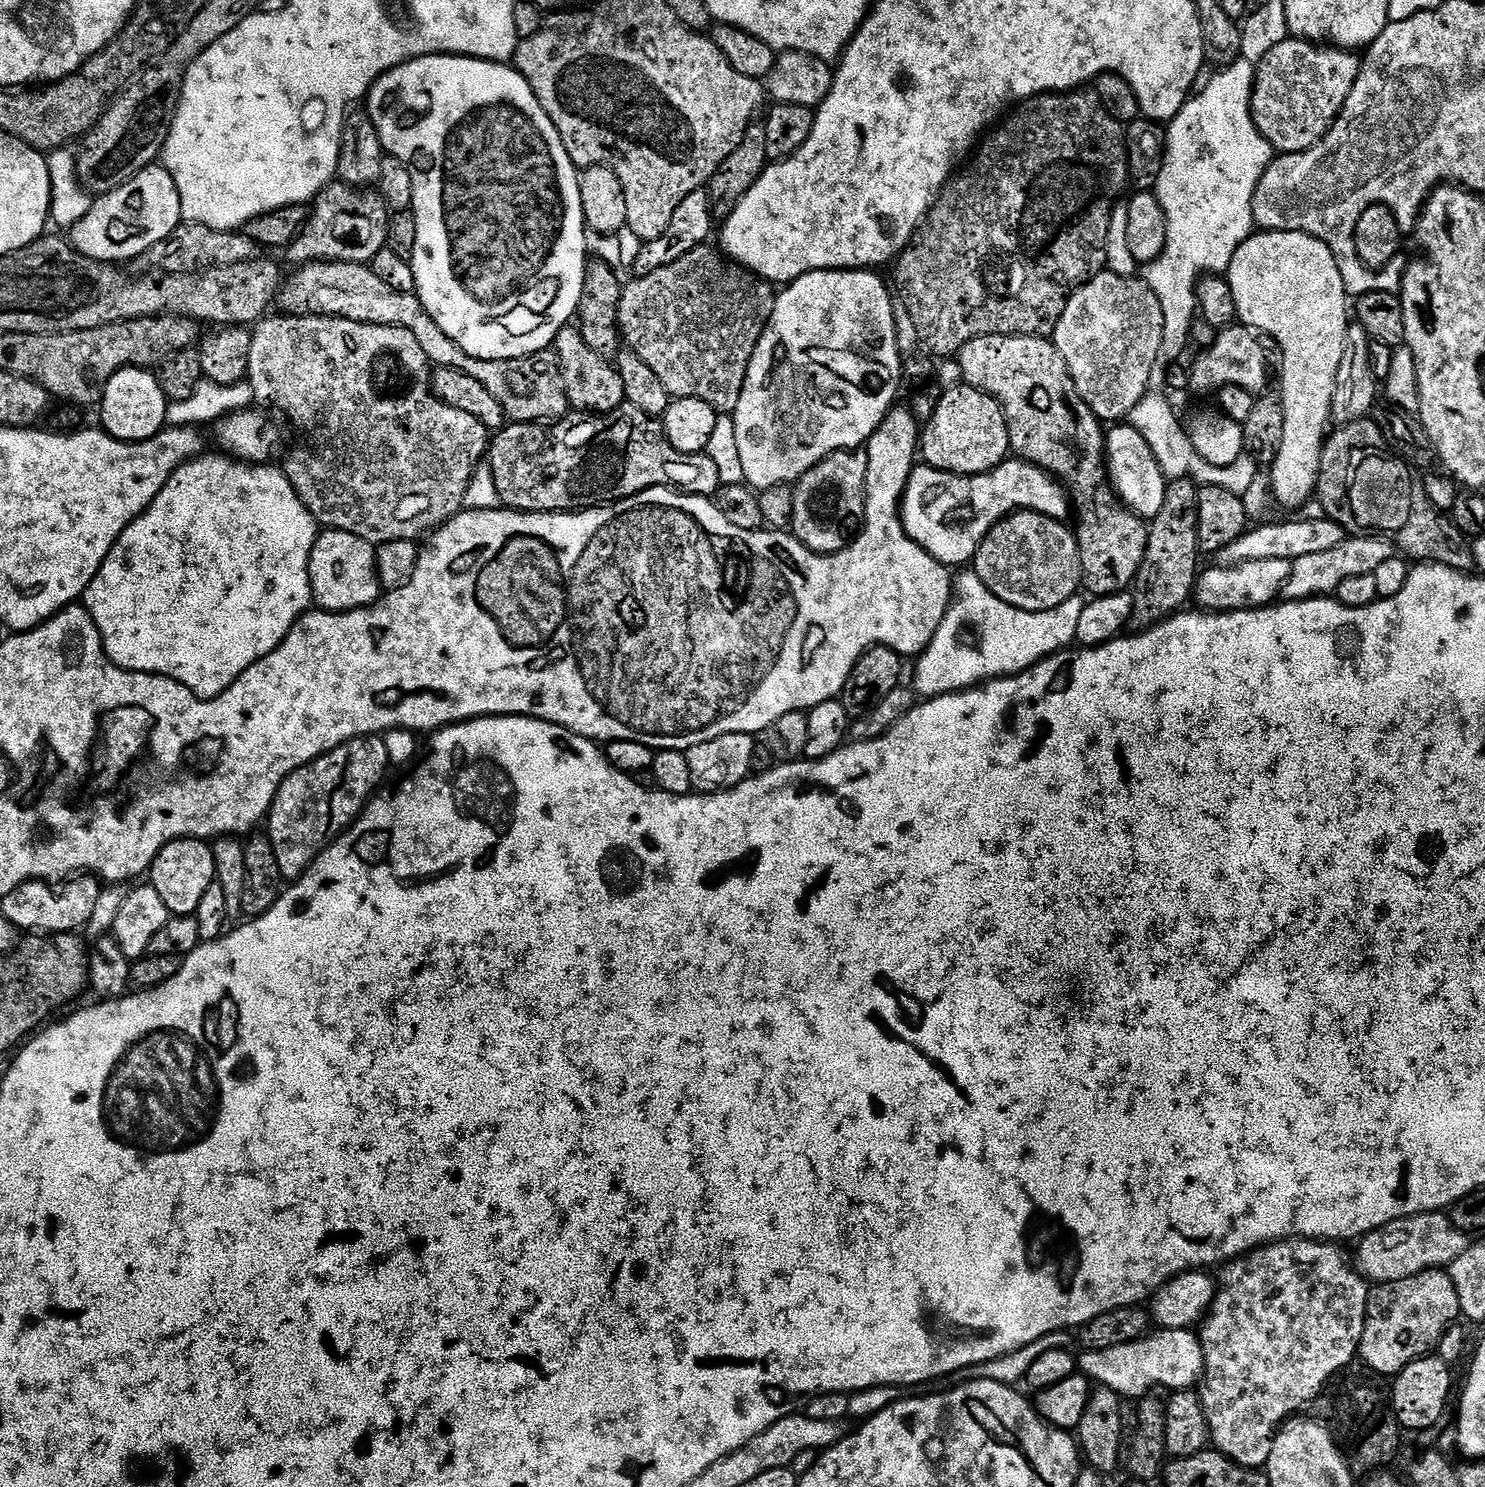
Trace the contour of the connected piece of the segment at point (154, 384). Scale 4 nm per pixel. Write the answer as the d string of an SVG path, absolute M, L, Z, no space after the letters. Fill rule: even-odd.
M124 368L116 372L106 386L104 396L100 399L98 411L100 411L99 423L104 431L109 432L119 440L153 440L159 432L164 431L168 418L169 401L164 396L159 379L151 371L142 368Z

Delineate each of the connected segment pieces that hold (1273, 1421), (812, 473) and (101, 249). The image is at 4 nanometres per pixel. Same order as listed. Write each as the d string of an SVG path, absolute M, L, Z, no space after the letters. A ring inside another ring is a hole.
M1286 1240L1275 1244L1266 1244L1257 1248L1255 1252L1241 1256L1240 1259L1223 1265L1221 1276L1218 1276L1218 1284L1222 1289L1217 1291L1216 1299L1207 1316L1204 1317L1198 1328L1198 1337L1201 1348L1204 1351L1204 1372L1198 1384L1198 1395L1208 1423L1208 1434L1213 1449L1234 1461L1244 1468L1260 1470L1265 1467L1270 1458L1272 1442L1276 1438L1278 1429L1289 1418L1295 1417L1304 1407L1311 1405L1316 1397L1328 1387L1328 1381L1337 1372L1345 1371L1353 1359L1357 1359L1360 1350L1360 1339L1364 1329L1364 1319L1368 1309L1368 1294L1370 1291L1369 1281L1360 1275L1354 1267L1353 1261L1343 1252L1341 1245L1327 1240Z
M852 450L834 452L825 460L819 460L807 474L795 481L790 532L811 552L829 556L842 550L864 523L866 464L854 453Z
M153 166L130 178L130 182L126 182L118 190L107 192L105 196L96 196L92 202L92 209L71 228L70 239L72 246L83 256L109 262L135 261L156 243L171 235L181 223L178 186L174 186L174 178L170 178L170 174L163 166Z

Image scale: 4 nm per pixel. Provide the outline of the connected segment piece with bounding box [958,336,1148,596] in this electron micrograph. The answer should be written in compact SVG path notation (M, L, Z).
M979 336L970 342L966 342L966 346L962 346L958 353L958 361L961 364L961 374L963 383L970 385L972 388L978 388L986 396L993 396L1000 404L1000 408L1004 411L1004 417L1008 423L1008 447L1019 459L1026 460L1030 464L1037 464L1042 471L1050 476L1056 477L1061 484L1064 485L1071 503L1074 505L1074 512L1080 515L1080 521L1074 525L1074 533L1076 535L1078 550L1081 556L1081 570L1083 572L1082 584L1085 589L1089 588L1092 596L1109 596L1115 592L1123 592L1135 581L1138 570L1144 561L1146 554L1146 542L1148 541L1148 524L1141 517L1137 516L1130 508L1125 508L1123 503L1118 499L1115 491L1111 487L1105 486L1101 492L1095 492L1092 488L1084 488L1084 480L1096 480L1106 468L1106 432L1102 427L1102 422L1092 413L1090 406L1086 406L1086 402L1078 394L1078 390L1072 381L1072 375L1068 373L1066 362L1062 358L1062 354L1056 349L1055 343L1051 339L1043 336Z

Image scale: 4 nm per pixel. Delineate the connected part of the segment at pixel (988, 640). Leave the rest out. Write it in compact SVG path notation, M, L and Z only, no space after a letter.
M975 570L964 571L968 572L955 577L952 603L942 626L915 661L914 688L921 697L946 696L1001 676L1017 676L1039 660L1076 644L1078 621L1086 603L1083 595L1074 595L1060 606L1041 612L1016 609L995 596Z

